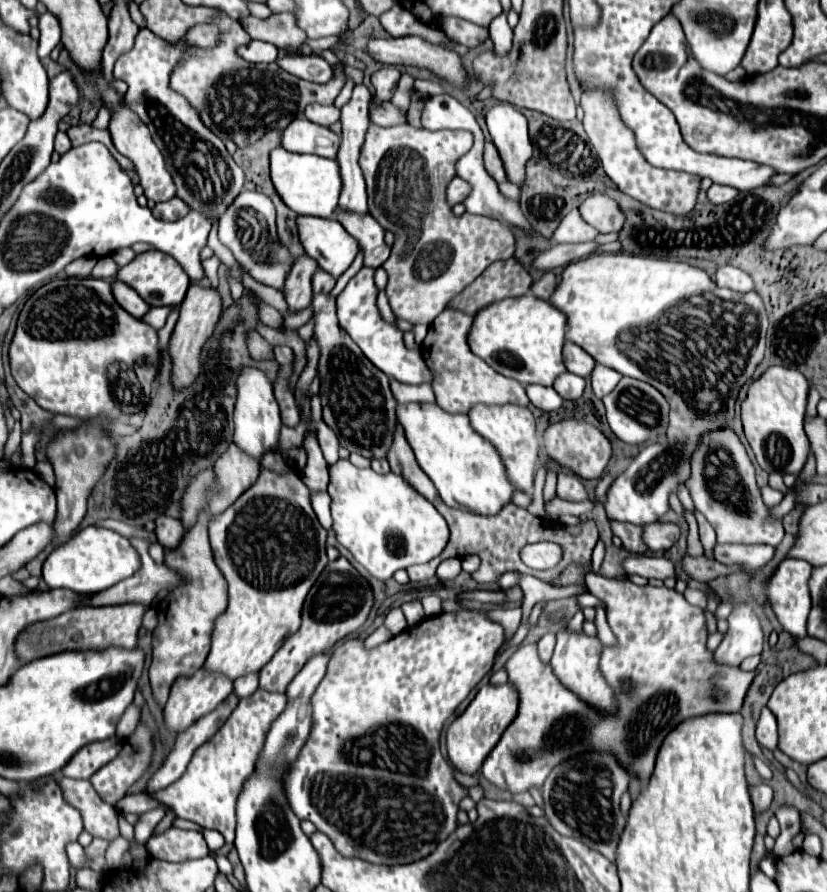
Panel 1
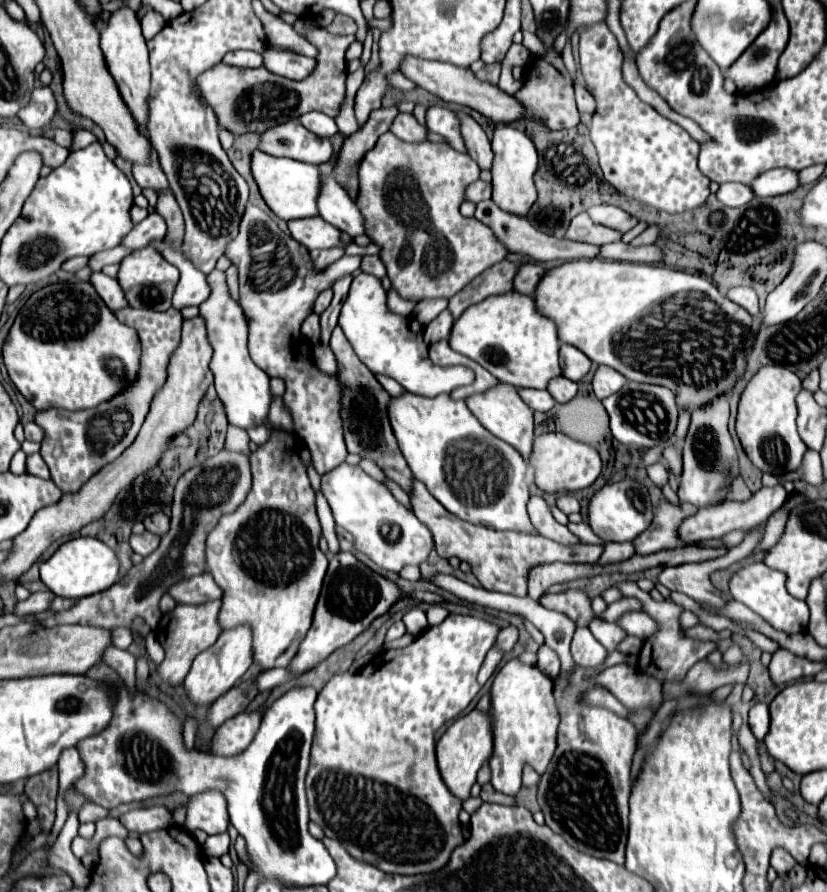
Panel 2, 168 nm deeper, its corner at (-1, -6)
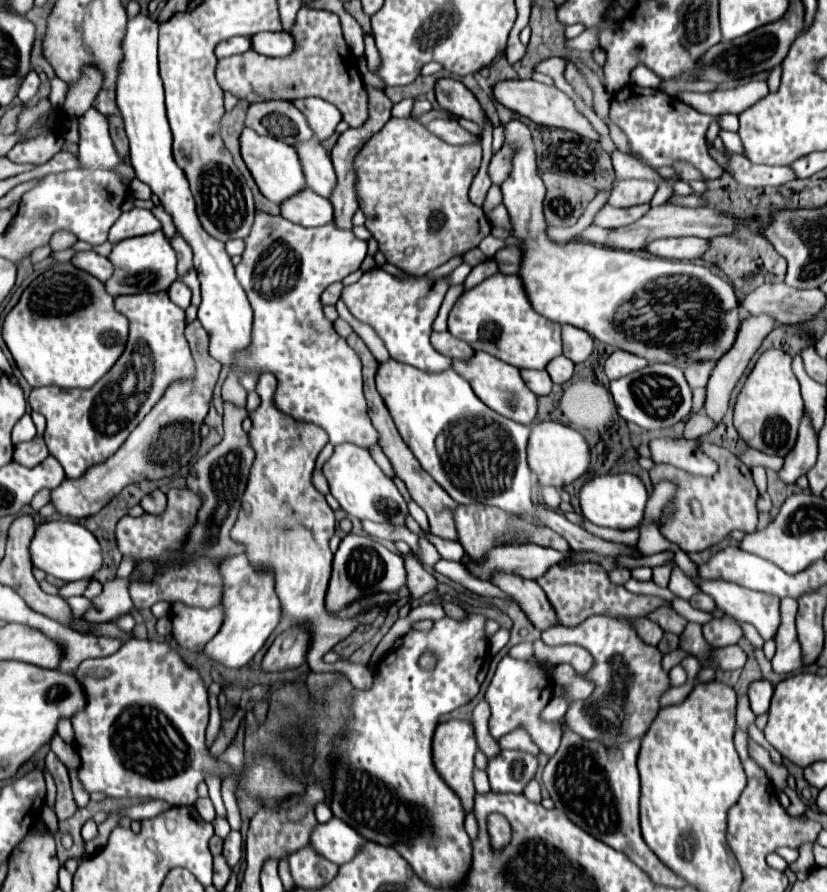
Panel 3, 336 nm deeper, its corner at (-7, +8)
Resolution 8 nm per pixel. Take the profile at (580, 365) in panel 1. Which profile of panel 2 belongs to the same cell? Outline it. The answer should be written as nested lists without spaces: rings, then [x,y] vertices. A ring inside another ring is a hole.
[[[561,344],[559,356],[561,356],[561,366],[563,366],[563,376],[573,382],[579,382],[591,368],[591,360],[573,346]]]

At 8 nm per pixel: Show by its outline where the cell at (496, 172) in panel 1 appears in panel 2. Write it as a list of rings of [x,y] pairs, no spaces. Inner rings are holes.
[[[459,112],[459,118],[463,118],[463,126],[459,126],[459,130],[463,132],[467,152],[473,156],[473,160],[479,164],[481,170],[491,168],[493,152],[491,152],[491,142],[487,138],[485,130],[465,112]]]

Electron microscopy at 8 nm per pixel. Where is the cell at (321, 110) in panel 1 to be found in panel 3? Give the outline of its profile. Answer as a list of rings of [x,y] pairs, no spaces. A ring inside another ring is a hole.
[[[303,98],[303,100],[295,100],[293,102],[307,118],[309,126],[313,126],[313,132],[317,134],[317,140],[325,140],[329,138],[337,124],[341,122],[341,112],[337,110],[337,106],[321,100],[321,98]]]

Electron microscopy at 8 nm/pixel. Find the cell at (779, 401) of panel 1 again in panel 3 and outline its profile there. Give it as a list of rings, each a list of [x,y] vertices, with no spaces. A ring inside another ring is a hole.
[[[767,350],[759,356],[755,368],[747,376],[741,394],[735,404],[735,428],[739,436],[755,450],[765,454],[787,456],[793,450],[799,434],[803,400],[799,392],[799,382],[791,368],[793,358],[783,350]]]

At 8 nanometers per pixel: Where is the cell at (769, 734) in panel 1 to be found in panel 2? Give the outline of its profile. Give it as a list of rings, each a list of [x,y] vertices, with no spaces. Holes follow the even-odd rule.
[[[755,704],[749,710],[749,728],[757,740],[765,738],[765,734],[769,732],[769,706],[767,704]]]

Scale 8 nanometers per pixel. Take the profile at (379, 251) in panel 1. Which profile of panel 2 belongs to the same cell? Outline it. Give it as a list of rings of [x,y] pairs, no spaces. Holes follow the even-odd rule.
[[[323,176],[323,188],[319,192],[319,216],[349,236],[365,234],[363,216],[357,204],[331,176]]]

